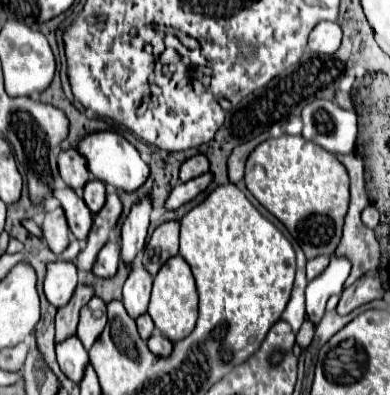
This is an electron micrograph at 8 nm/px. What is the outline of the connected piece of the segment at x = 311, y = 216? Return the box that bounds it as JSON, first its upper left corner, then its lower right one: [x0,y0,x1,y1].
[245,135,349,259]

